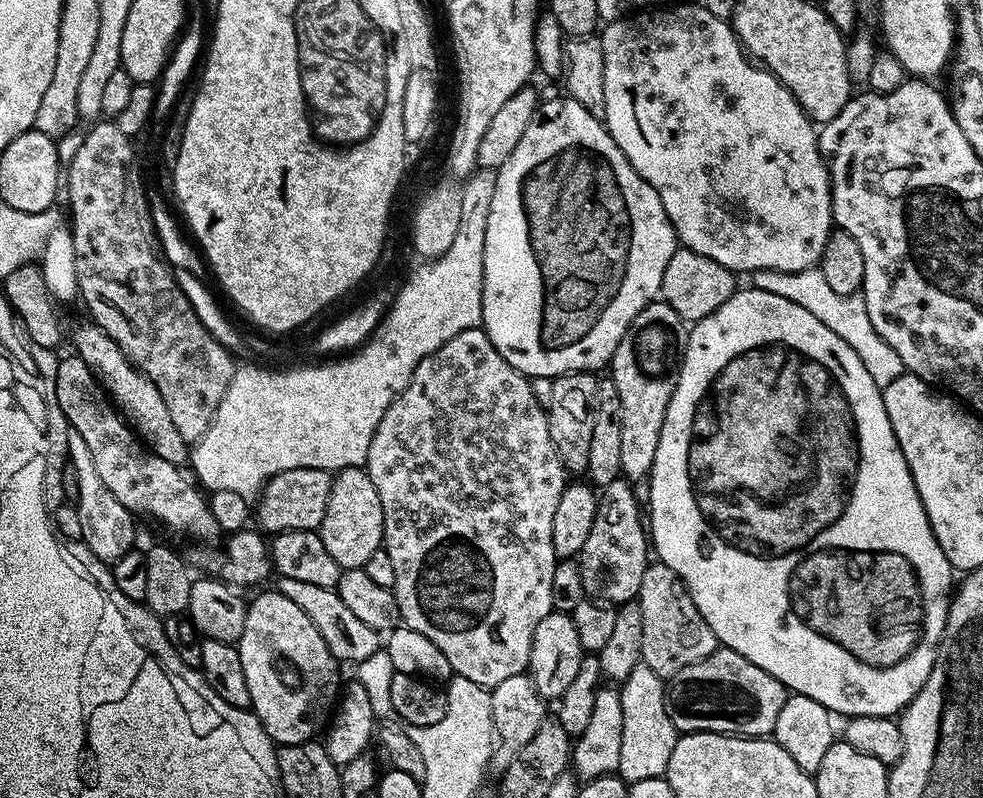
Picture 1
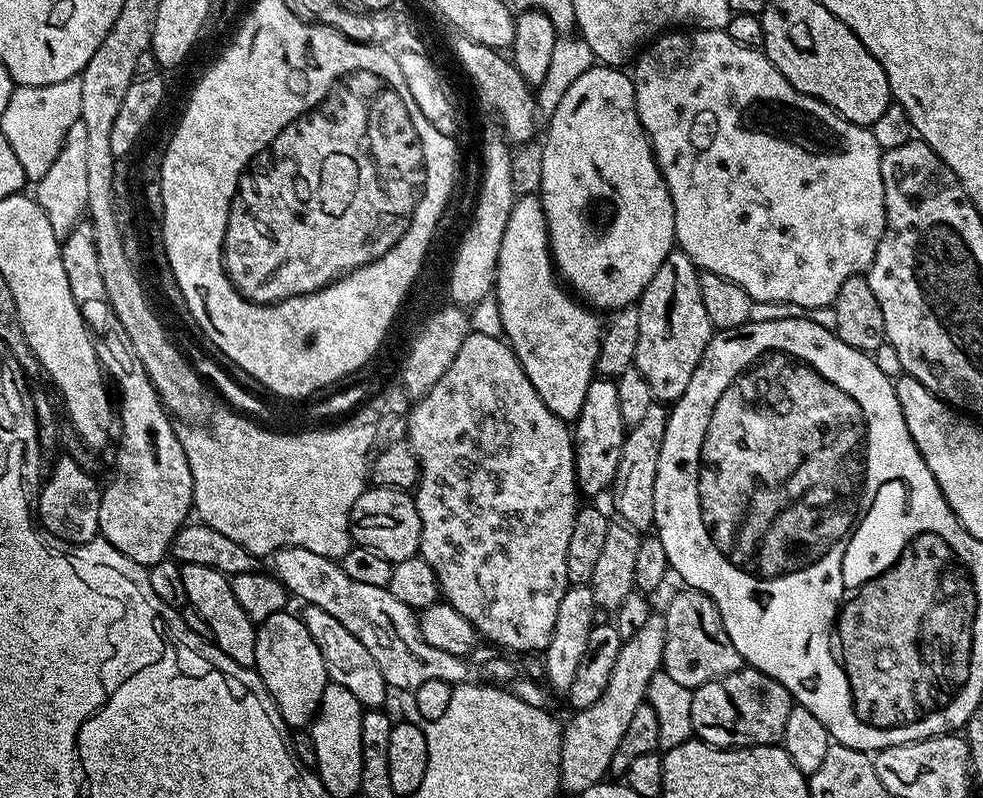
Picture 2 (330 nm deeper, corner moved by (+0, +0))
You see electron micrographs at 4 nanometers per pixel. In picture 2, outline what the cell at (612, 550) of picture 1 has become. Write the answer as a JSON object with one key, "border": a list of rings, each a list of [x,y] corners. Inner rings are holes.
{"border":[[[654,402],[650,406],[650,411],[639,420],[638,426],[625,431],[624,441],[618,454],[618,470],[612,480],[610,497],[612,496],[612,504],[620,515],[617,517],[641,534],[647,533],[654,525],[654,482],[658,478],[658,458],[662,454],[662,442],[666,438],[668,414],[669,409],[663,403]]]}

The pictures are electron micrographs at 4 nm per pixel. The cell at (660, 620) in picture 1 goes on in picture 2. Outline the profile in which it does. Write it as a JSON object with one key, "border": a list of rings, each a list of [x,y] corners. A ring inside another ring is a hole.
{"border":[[[683,590],[662,612],[664,617],[664,663],[662,671],[679,685],[691,690],[701,688],[711,680],[721,680],[745,667],[744,659],[734,650],[730,634],[718,614],[716,604],[704,592]]]}

